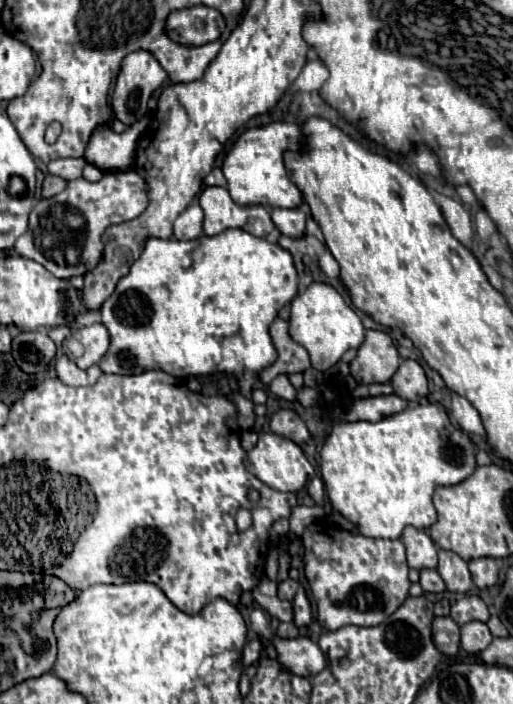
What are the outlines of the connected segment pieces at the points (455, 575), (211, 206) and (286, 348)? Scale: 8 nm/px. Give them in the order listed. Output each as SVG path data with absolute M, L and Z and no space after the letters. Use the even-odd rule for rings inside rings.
M439 549L439 575L443 577L449 591L467 593L473 587L471 573L467 569L467 561L463 561L457 553Z
M205 187L203 193L199 195L199 203L205 211L203 221L205 235L215 235L221 233L223 229L239 227L247 229L257 237L267 237L275 229L271 215L265 207L261 205L241 207L233 203L225 187Z
M275 319L269 327L269 333L271 333L271 339L275 343L275 349L279 353L277 361L273 365L269 365L267 369L263 369L263 373L259 373L259 379L269 385L271 379L275 379L279 373L303 373L305 369L311 367L311 361L309 361L309 355L307 355L307 349L303 349L303 345L295 343L289 335L289 325L287 321L283 319Z

